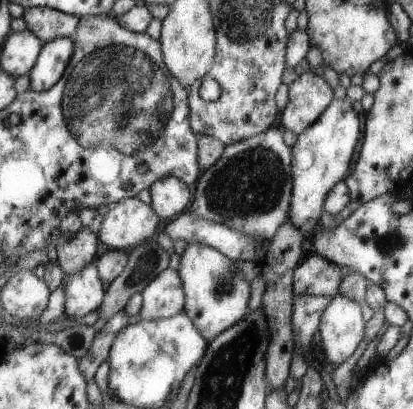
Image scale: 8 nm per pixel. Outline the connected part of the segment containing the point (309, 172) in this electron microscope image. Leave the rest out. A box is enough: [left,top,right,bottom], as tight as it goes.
[288,98,361,235]

